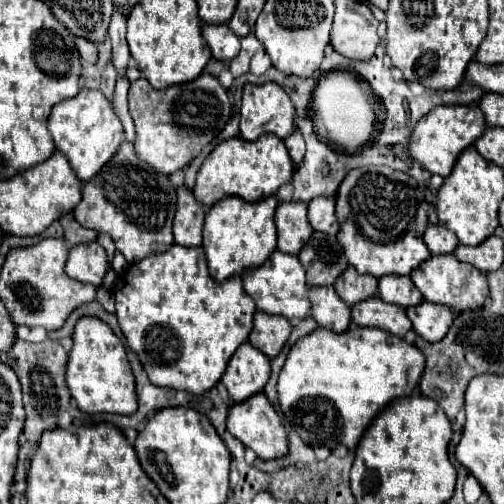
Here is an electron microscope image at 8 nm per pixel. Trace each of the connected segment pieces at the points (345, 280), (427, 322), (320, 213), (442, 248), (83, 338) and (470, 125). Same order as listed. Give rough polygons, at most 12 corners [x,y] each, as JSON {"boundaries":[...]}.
{"boundaries":[[[352,265],[334,289],[346,305],[376,295],[378,279],[358,275]],[[428,301],[408,307],[414,331],[440,341],[452,323],[446,305]],[[334,197],[308,203],[314,231],[338,233]],[[430,223],[424,243],[432,255],[456,249],[456,233],[442,223]],[[98,317],[72,333],[66,383],[84,413],[136,411],[122,341]],[[440,105],[410,135],[410,157],[448,177],[484,133],[474,105]]]}

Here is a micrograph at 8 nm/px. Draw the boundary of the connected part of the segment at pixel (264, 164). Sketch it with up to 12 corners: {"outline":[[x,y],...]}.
{"outline":[[280,137],[222,141],[194,185],[200,203],[260,201],[292,179]]}

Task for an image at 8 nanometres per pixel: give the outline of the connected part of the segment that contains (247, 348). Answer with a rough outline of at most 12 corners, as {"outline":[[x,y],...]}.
{"outline":[[242,343],[220,383],[232,401],[260,393],[270,359]]}

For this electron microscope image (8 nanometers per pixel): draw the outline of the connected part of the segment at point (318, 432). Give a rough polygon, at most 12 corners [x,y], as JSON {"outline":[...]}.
{"outline":[[316,327],[288,351],[280,411],[354,449],[424,357],[384,329]]}

